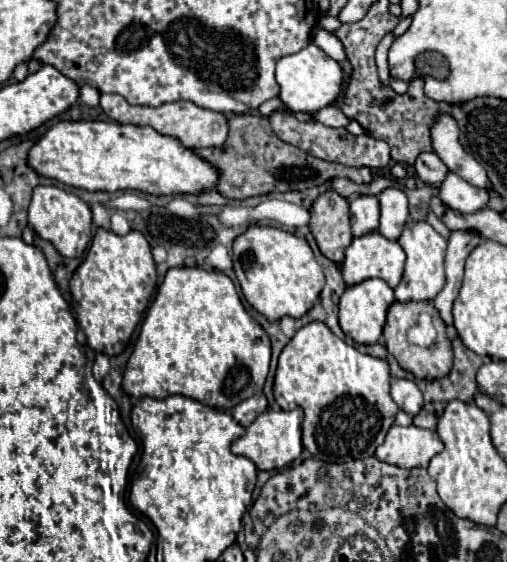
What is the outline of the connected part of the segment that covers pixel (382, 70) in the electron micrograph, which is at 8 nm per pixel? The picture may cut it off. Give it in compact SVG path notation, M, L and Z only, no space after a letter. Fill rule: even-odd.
M392 33L390 35L386 35L382 41L380 41L380 45L378 45L378 49L376 49L376 65L378 65L378 73L380 73L380 79L388 85L390 83L390 71L388 71L388 47L392 45L392 41L394 41L394 37L392 37Z

